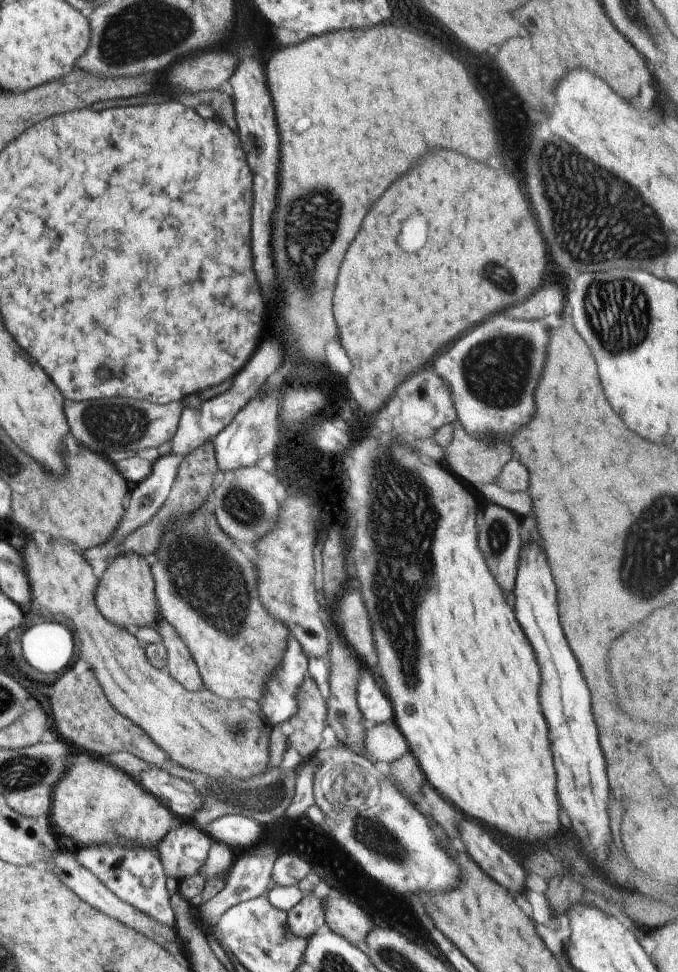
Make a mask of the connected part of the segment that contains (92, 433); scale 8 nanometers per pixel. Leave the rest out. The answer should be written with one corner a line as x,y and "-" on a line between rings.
124,397
64,402
69,431
88,450
105,456
112,452
138,452
148,446
170,443
178,430
182,409
180,401
159,405

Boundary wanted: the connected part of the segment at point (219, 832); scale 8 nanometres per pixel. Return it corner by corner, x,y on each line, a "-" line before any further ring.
237,814
221,816
212,824
206,824
202,830
213,841
222,842
230,848
250,846
252,842
262,838
260,836
262,828
258,822
254,822
254,818
246,818
244,815

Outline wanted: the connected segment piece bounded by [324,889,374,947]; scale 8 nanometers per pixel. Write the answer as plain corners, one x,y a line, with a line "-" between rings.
332,889
326,896
326,904
328,908
324,908
325,923
333,933
345,938
355,947
366,940
368,932
374,928
374,922
366,910
350,902
336,889

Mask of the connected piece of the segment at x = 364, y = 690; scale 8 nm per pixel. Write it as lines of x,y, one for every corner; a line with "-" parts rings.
366,668
361,673
356,698
364,721
380,724
394,717
392,702
384,696
382,688
376,684
374,676

